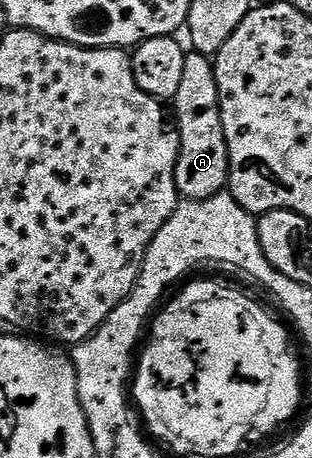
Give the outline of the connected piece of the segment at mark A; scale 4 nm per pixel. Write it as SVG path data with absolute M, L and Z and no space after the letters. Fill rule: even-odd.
M187 52L180 91L172 102L180 135L180 151L176 163L176 187L179 198L203 201L223 192L230 180L228 143L224 139L224 123L220 119L220 95L216 91L214 63L203 53Z

